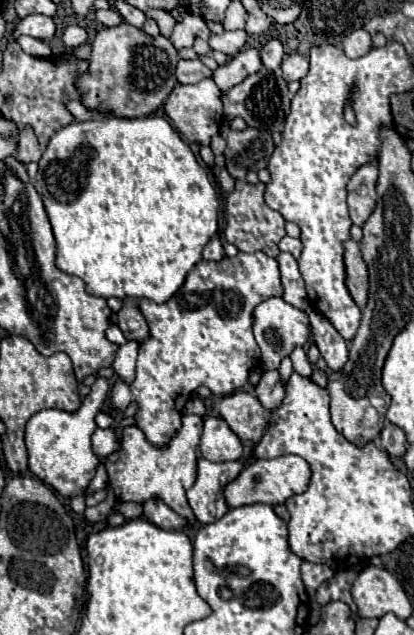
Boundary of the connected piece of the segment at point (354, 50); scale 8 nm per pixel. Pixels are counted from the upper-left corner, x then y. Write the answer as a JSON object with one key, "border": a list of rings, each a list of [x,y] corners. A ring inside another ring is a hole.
{"border":[[[359,28],[355,32],[351,32],[345,40],[343,40],[343,52],[349,58],[359,58],[363,54],[367,54],[371,50],[371,36],[367,30]]]}

